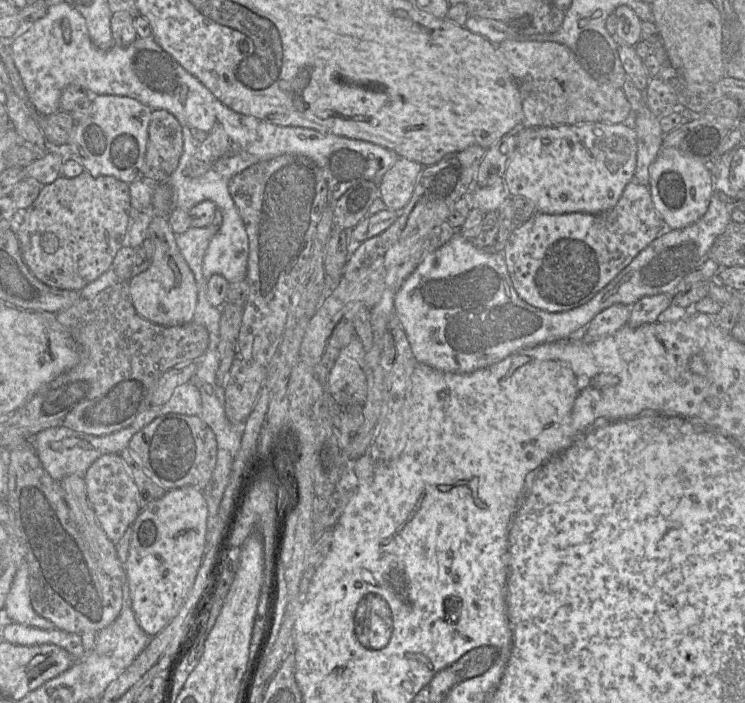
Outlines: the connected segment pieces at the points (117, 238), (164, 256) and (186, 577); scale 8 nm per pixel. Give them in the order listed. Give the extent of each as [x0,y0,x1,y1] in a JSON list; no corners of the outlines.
[[16,170,131,291],[129,215,198,326],[124,486,208,636]]

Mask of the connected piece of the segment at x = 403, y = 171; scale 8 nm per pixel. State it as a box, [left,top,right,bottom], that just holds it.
[379,158,422,212]

